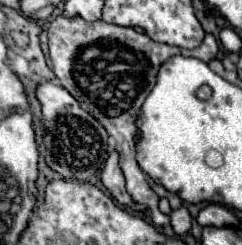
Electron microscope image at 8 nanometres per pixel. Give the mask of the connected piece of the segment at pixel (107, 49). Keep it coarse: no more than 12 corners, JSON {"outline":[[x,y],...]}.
{"outline":[[57,16],[59,84],[115,138],[127,192],[169,216],[135,160],[135,118],[175,54],[211,62],[219,44],[181,50],[131,28]]}

